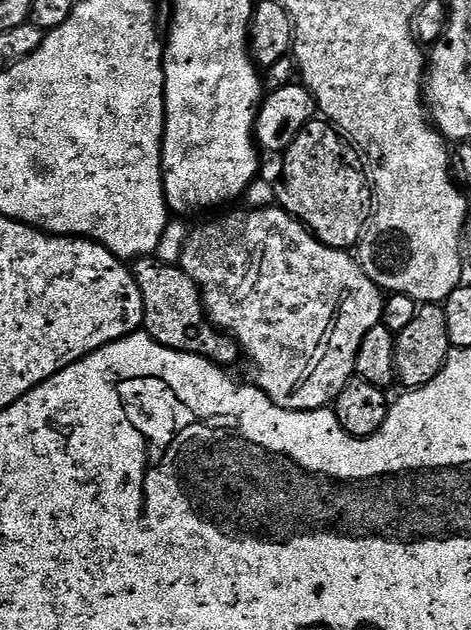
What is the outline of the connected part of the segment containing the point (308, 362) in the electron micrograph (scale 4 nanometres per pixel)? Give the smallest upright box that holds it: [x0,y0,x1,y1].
[179,207,385,411]

